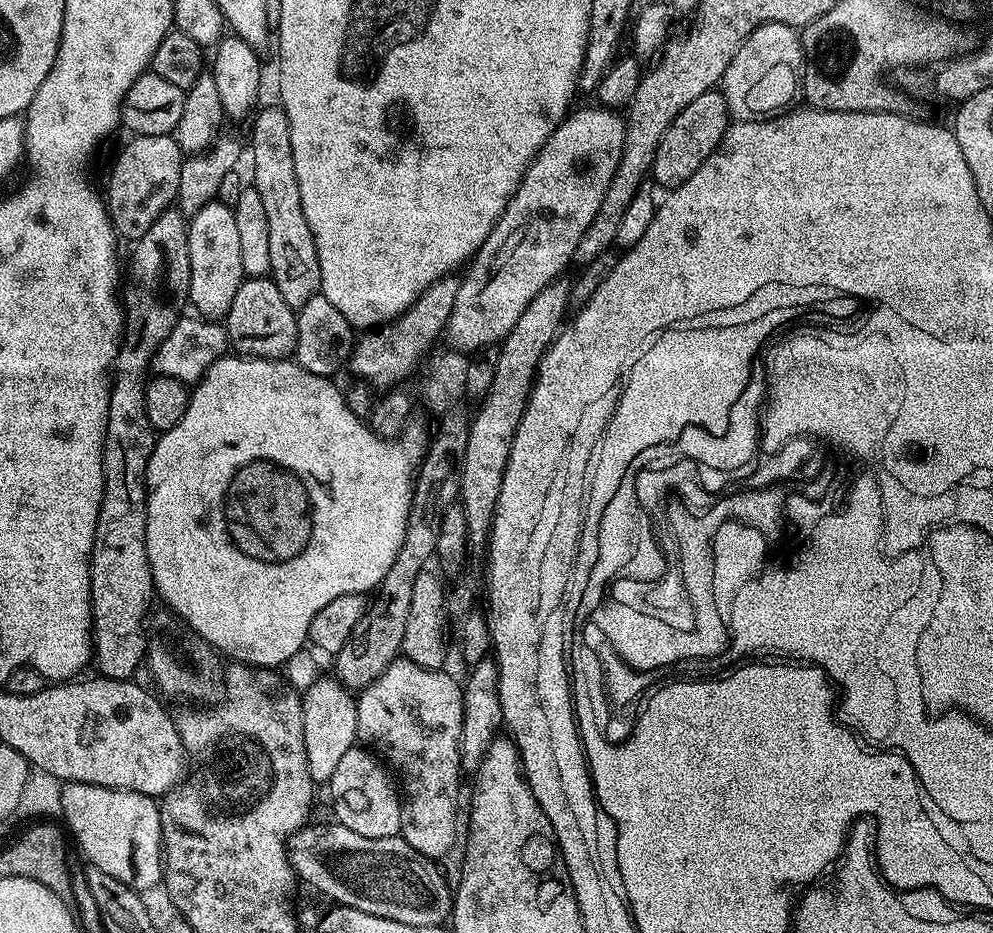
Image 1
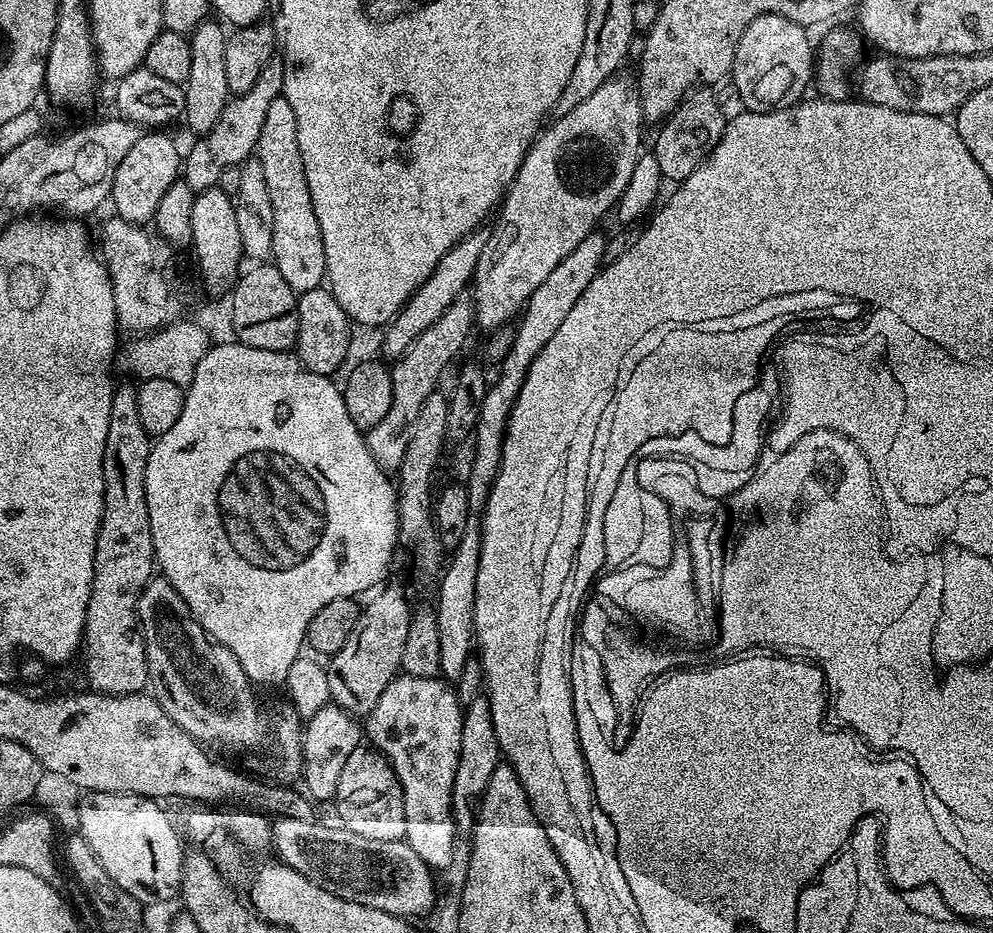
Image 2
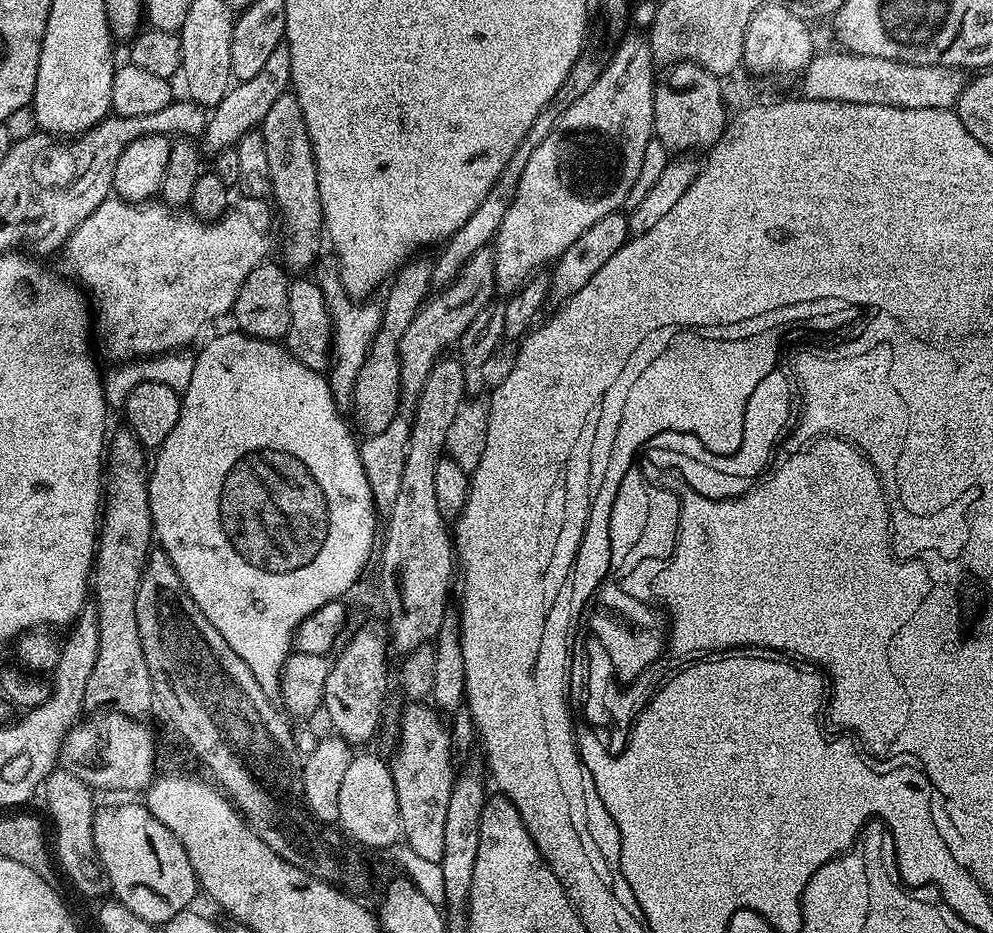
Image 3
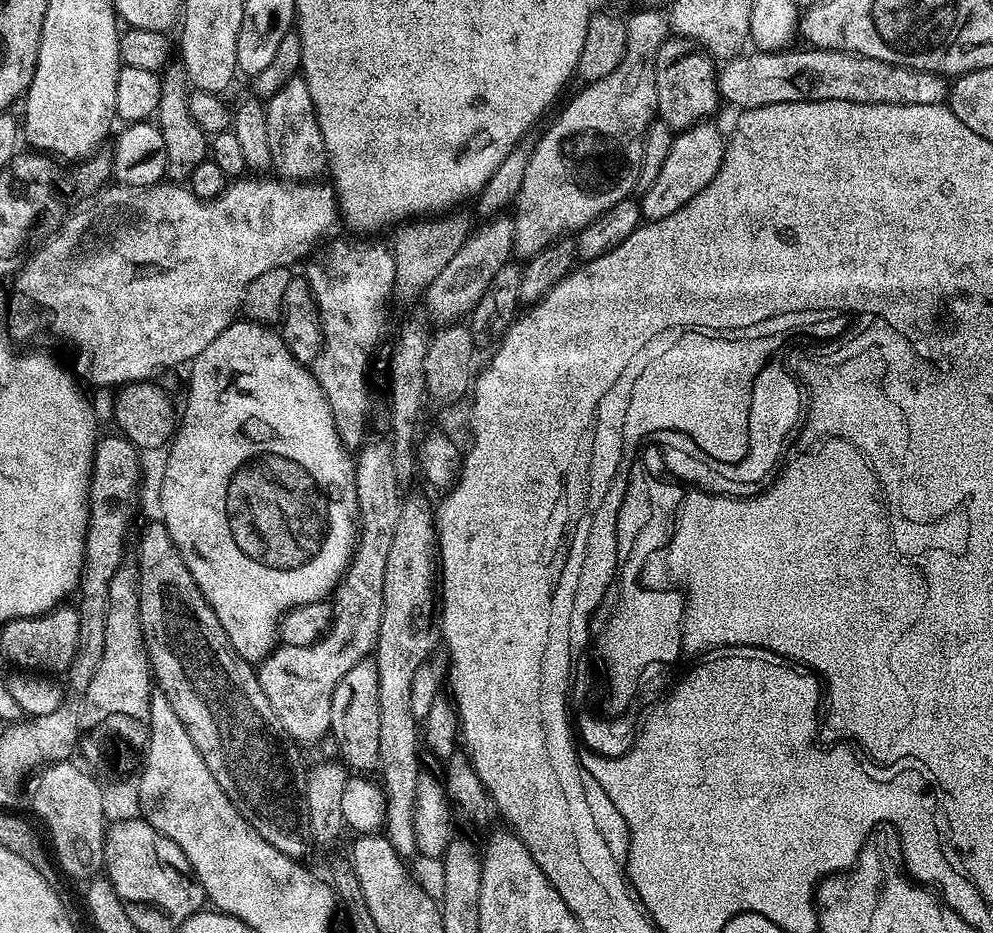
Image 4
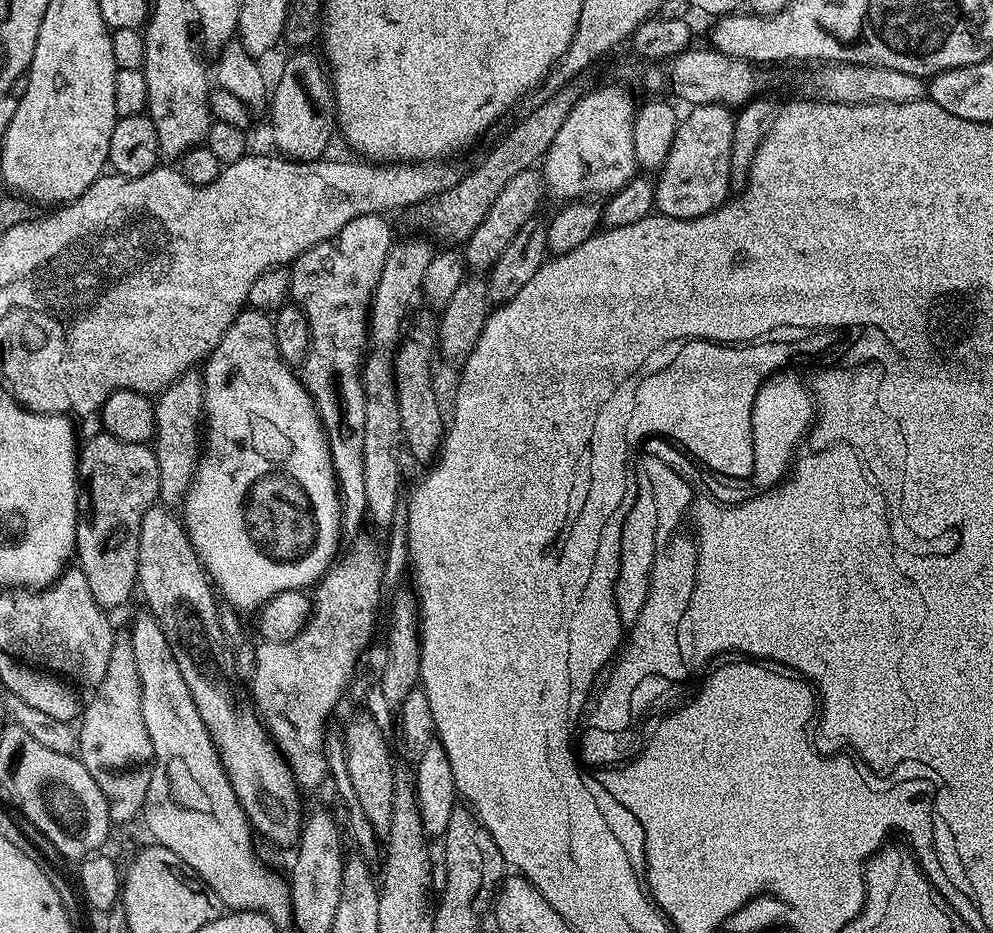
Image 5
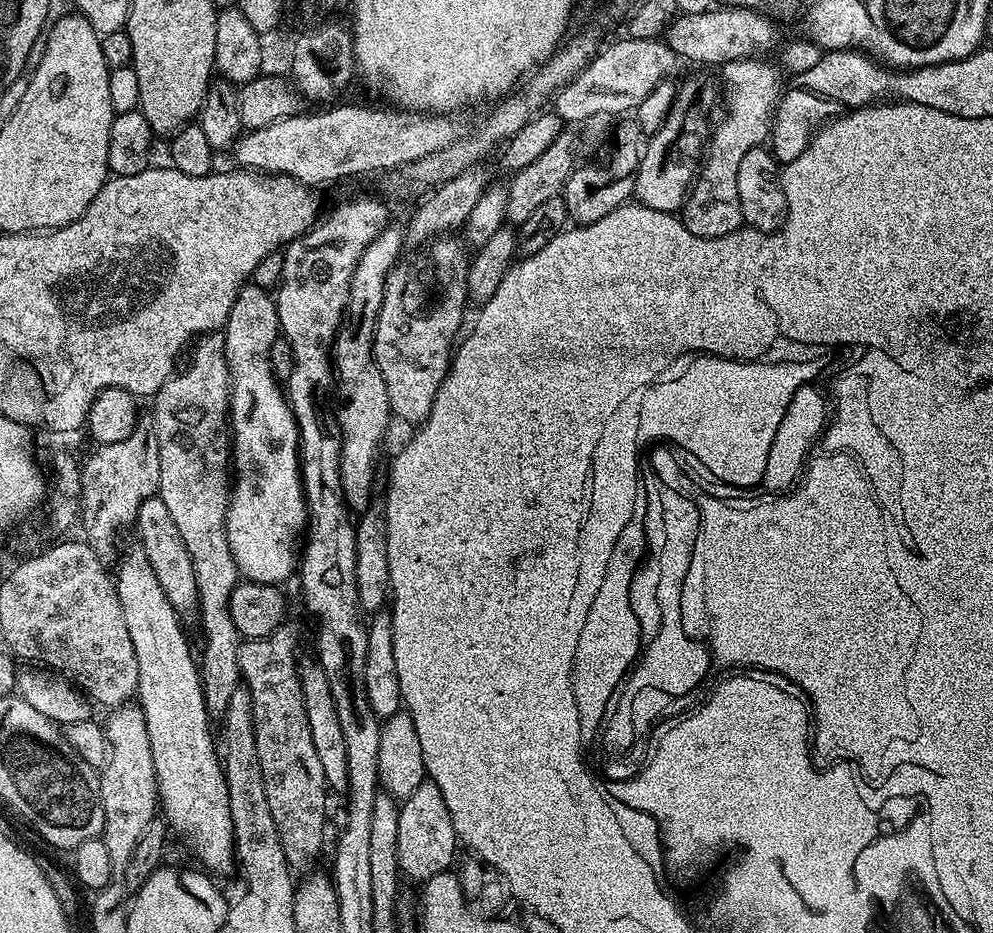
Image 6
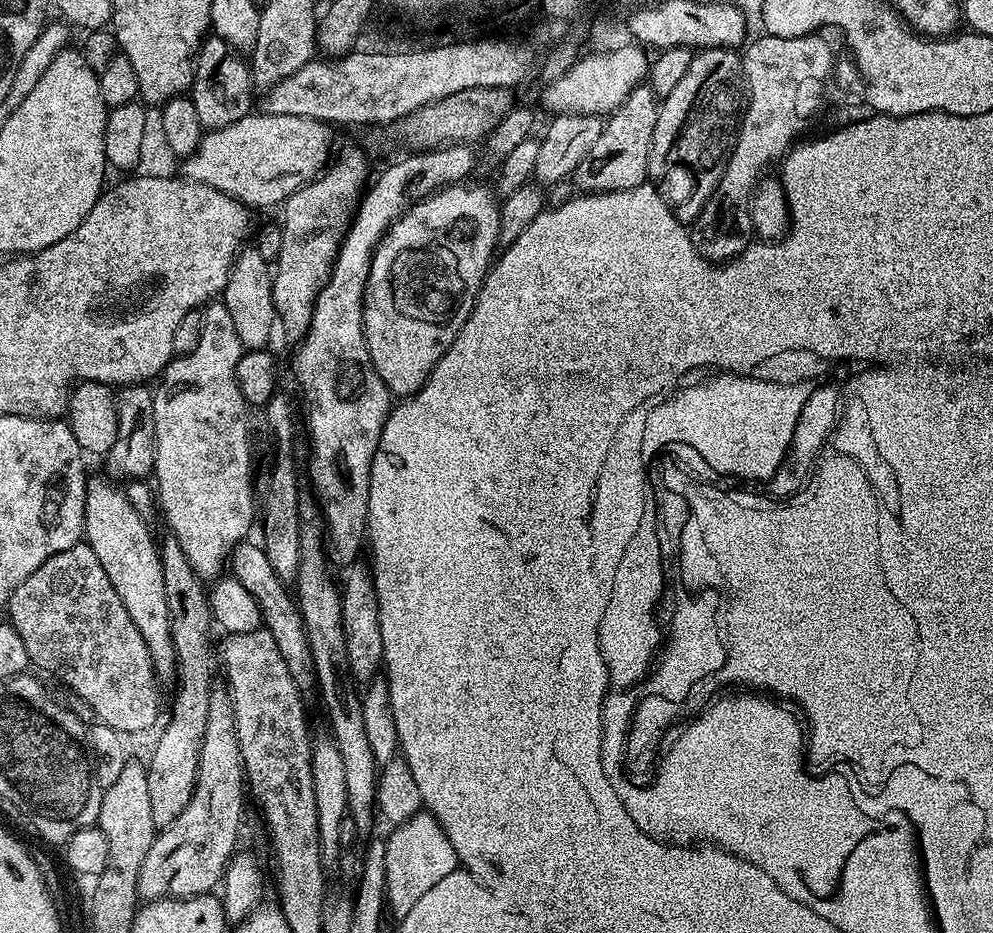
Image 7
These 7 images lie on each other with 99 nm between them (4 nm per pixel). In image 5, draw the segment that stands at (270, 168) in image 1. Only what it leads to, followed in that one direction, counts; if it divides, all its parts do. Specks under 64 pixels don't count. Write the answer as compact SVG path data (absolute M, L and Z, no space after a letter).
M296 50L284 64L270 92L272 140L289 160L318 160L325 155L336 126L336 99L329 73L321 57L312 50Z

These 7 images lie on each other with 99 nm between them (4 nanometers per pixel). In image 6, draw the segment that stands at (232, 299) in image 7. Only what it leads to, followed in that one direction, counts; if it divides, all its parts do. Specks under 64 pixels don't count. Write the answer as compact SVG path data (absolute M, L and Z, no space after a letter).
M253 282L245 284L238 290L238 298L234 298L234 306L230 306L228 321L222 329L230 381L230 464L235 479L236 476L240 479L230 488L224 528L228 531L228 545L234 554L237 573L254 584L279 585L280 580L297 571L302 555L302 537L308 526L308 504L304 500L304 482L300 478L300 431L291 416L292 407L285 399L285 389L277 383L268 357L270 346L274 346L279 332L280 319L273 293Z

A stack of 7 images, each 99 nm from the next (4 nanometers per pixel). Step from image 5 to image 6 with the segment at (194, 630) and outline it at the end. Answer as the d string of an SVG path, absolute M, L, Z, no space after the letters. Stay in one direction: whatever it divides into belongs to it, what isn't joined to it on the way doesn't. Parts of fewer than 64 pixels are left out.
M158 494L146 498L146 502L138 506L134 532L140 535L137 536L138 543L142 550L146 550L146 558L150 566L154 566L154 575L170 600L170 606L174 606L174 610L181 614L195 613L198 608L198 590L190 553L186 551L186 542L182 542L182 534L178 534L178 526L174 526L174 518L170 518L166 502L162 502Z

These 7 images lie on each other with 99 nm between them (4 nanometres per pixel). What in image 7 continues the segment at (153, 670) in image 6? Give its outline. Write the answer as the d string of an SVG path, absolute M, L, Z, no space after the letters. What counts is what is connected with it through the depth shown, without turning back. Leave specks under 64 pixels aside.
M93 475L86 490L86 510L84 511L83 539L94 550L110 586L122 598L130 622L138 626L138 632L150 650L152 664L157 677L171 677L176 670L176 654L170 632L170 609L166 606L166 582L162 578L162 562L157 541L152 541L149 521L144 520L130 506L128 493L123 487L115 488L111 479L103 480Z

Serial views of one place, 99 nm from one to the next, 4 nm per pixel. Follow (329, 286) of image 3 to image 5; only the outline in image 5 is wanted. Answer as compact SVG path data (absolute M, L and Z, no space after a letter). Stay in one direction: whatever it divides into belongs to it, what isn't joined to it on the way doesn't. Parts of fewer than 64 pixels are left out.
M383 215L359 216L354 222L346 222L337 236L318 242L310 250L296 257L290 265L291 299L304 312L310 330L310 350L302 366L304 389L316 407L320 424L328 438L328 454L332 459L336 484L340 487L340 527L343 535L355 537L361 531L360 523L366 520L365 475L363 474L363 438L365 431L366 398L361 380L362 357L369 343L369 308L375 293L383 263L394 243L392 228Z

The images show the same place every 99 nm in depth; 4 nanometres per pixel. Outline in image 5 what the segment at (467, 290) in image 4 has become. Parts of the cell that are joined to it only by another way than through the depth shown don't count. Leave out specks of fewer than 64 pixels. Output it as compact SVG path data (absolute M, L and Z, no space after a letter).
M535 167L522 170L520 174L510 179L495 199L494 204L486 213L486 218L482 220L482 224L474 230L472 237L467 242L462 252L462 259L469 269L484 268L491 269L506 246L510 245L518 230L525 226L526 222L530 222L537 215L536 212L540 208L540 199L546 196L544 187L544 177Z

